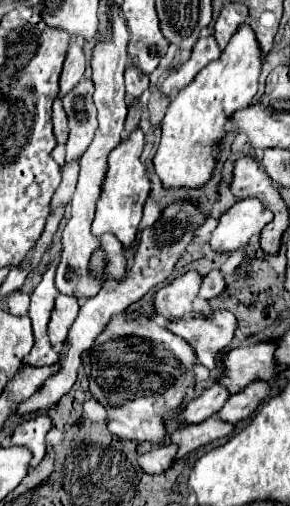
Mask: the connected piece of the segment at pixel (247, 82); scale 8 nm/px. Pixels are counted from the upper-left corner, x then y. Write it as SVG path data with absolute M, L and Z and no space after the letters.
M241 25L221 53L219 61L213 61L201 69L197 77L181 89L175 99L171 99L163 119L161 143L153 159L155 173L159 175L163 189L199 189L211 179L219 159L215 145L227 135L231 115L249 107L253 95L257 93L261 65L263 59L255 33L249 25Z

